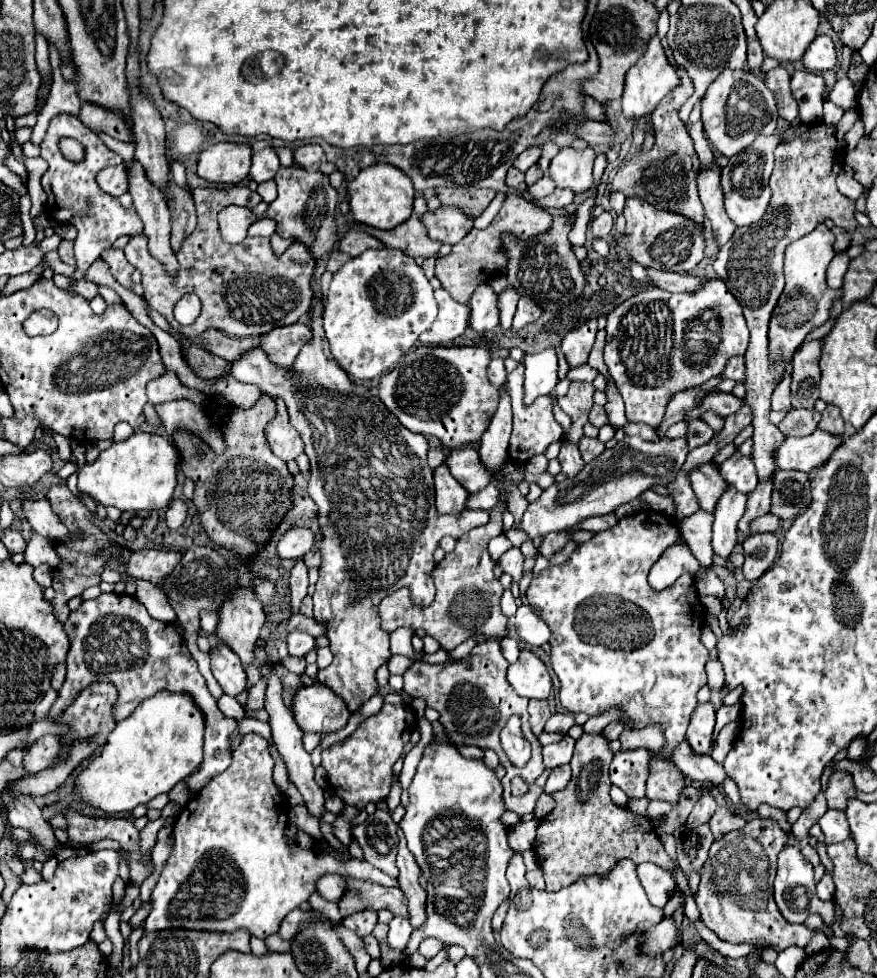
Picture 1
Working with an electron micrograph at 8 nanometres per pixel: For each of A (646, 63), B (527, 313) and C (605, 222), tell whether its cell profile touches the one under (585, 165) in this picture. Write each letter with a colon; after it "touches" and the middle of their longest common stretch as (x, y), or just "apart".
A: apart
B: apart
C: apart

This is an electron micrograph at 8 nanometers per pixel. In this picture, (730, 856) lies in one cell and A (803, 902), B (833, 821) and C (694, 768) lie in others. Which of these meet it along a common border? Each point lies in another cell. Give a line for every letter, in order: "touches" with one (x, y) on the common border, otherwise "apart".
A: touches (773, 894)
B: apart
C: apart

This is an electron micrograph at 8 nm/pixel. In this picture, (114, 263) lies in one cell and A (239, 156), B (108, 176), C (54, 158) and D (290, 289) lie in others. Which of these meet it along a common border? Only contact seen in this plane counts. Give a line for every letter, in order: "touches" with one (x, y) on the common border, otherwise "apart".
A: apart
B: apart
C: touches (104, 251)
D: touches (128, 260)

